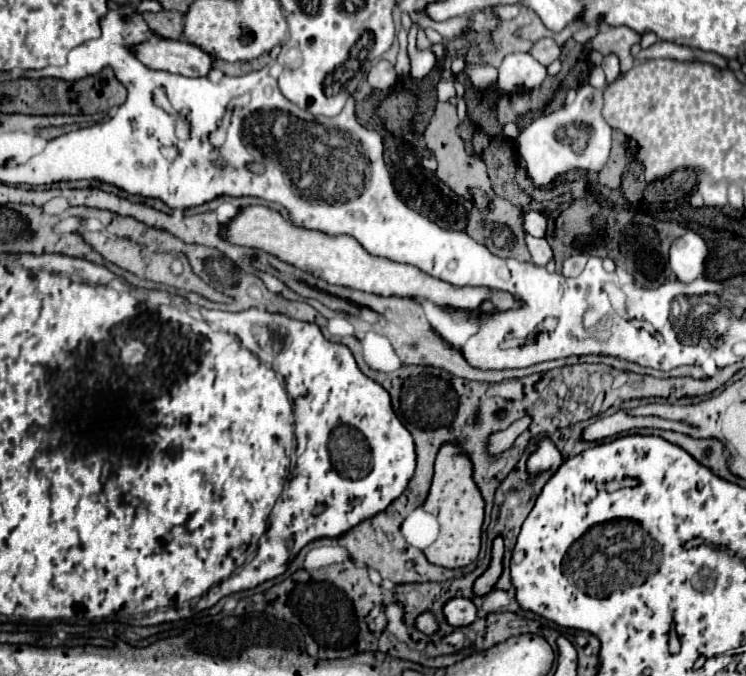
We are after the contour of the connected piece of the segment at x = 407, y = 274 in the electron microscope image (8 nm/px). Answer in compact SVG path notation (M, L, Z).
M249 205L243 207L223 229L223 239L233 245L243 245L251 249L261 249L279 257L281 261L317 277L331 285L343 285L349 289L359 289L377 295L399 295L399 297L421 297L439 307L463 307L463 309L477 309L477 305L485 299L491 299L499 309L513 309L519 307L519 301L513 295L503 291L489 291L489 289L471 289L471 287L451 287L439 279L433 279L419 271L417 267L395 263L383 257L369 255L353 237L337 235L329 237L321 231L309 231L295 227L281 213L263 207L263 205Z

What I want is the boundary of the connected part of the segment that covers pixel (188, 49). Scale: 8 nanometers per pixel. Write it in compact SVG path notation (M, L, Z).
M153 37L133 45L131 53L149 69L163 69L185 77L203 77L211 69L211 57L185 41Z

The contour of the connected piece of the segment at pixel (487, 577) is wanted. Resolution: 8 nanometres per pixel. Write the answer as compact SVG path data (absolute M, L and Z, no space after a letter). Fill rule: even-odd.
M497 537L493 541L493 559L491 559L491 565L489 565L489 569L473 585L475 595L479 595L479 597L487 595L493 589L493 585L497 583L497 579L501 577L501 571L503 571L503 551L505 551L503 539Z

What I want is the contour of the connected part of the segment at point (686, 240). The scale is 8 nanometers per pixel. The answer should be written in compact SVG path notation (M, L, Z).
M689 231L671 245L669 265L681 283L691 283L705 273L707 257L709 257L707 241L701 235Z

